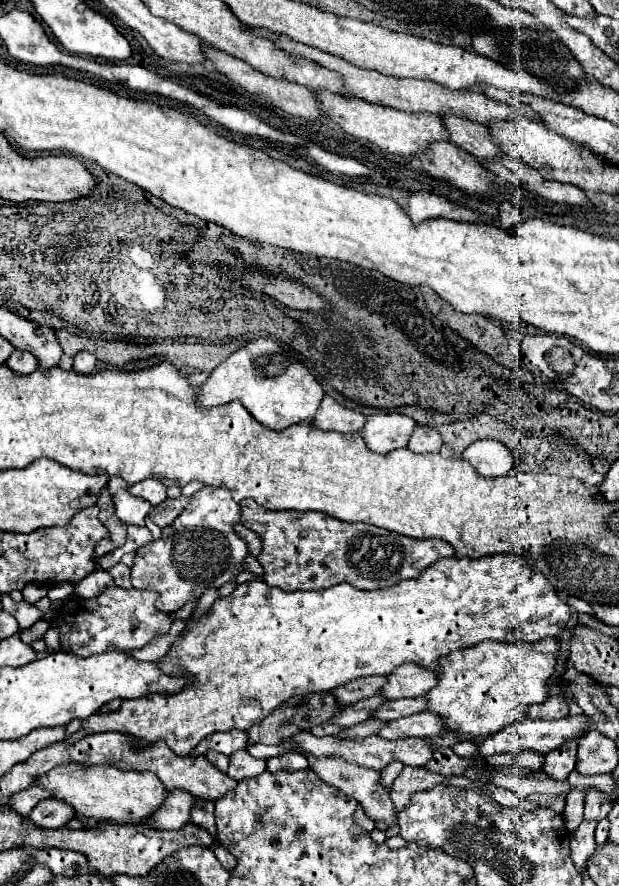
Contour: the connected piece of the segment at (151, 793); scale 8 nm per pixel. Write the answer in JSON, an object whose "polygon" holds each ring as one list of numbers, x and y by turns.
{"polygon":[[67,765,51,769,35,781,37,787,47,789,53,799,65,801,75,813,87,819,113,819,119,823,139,823,159,801,163,801,165,787,157,777,145,771,123,771,113,765,94,765,84,769,71,769]]}

